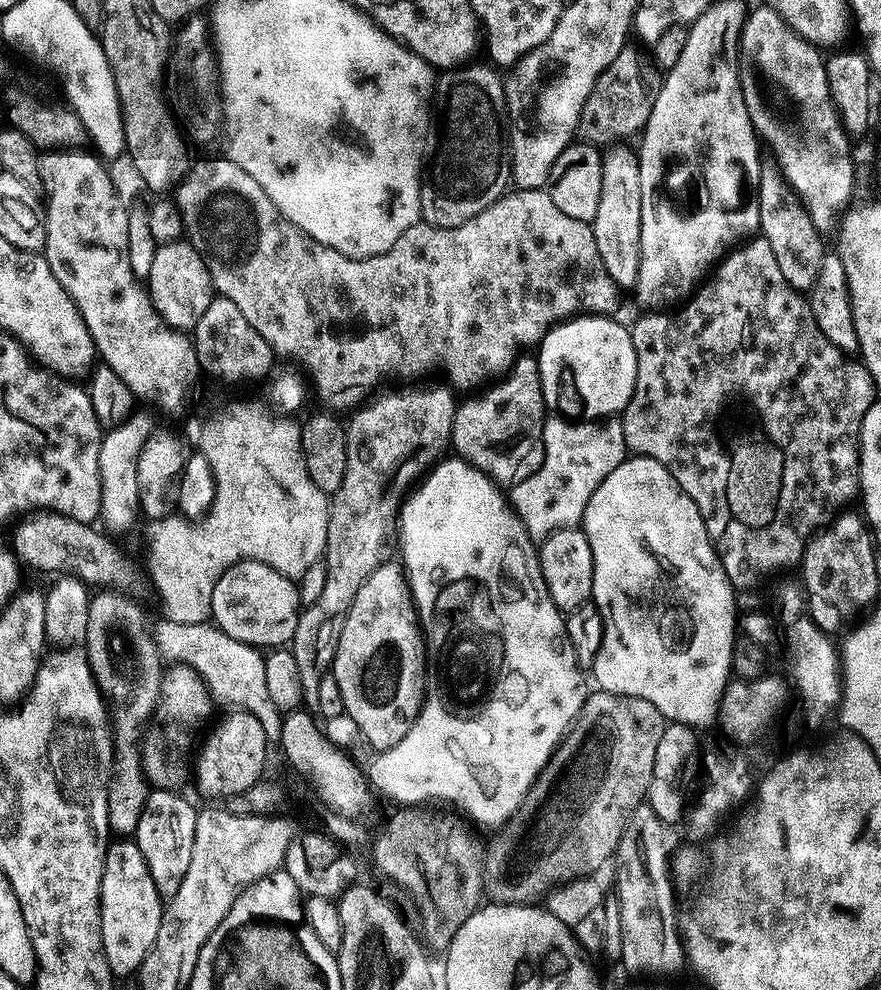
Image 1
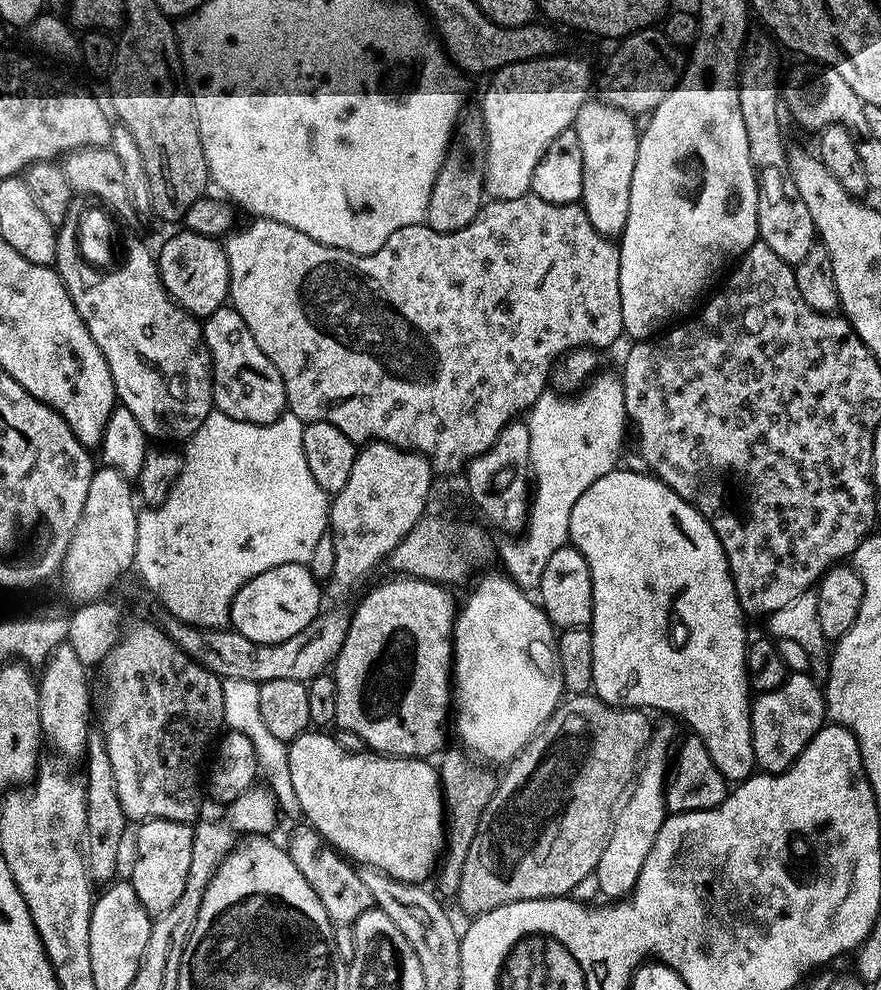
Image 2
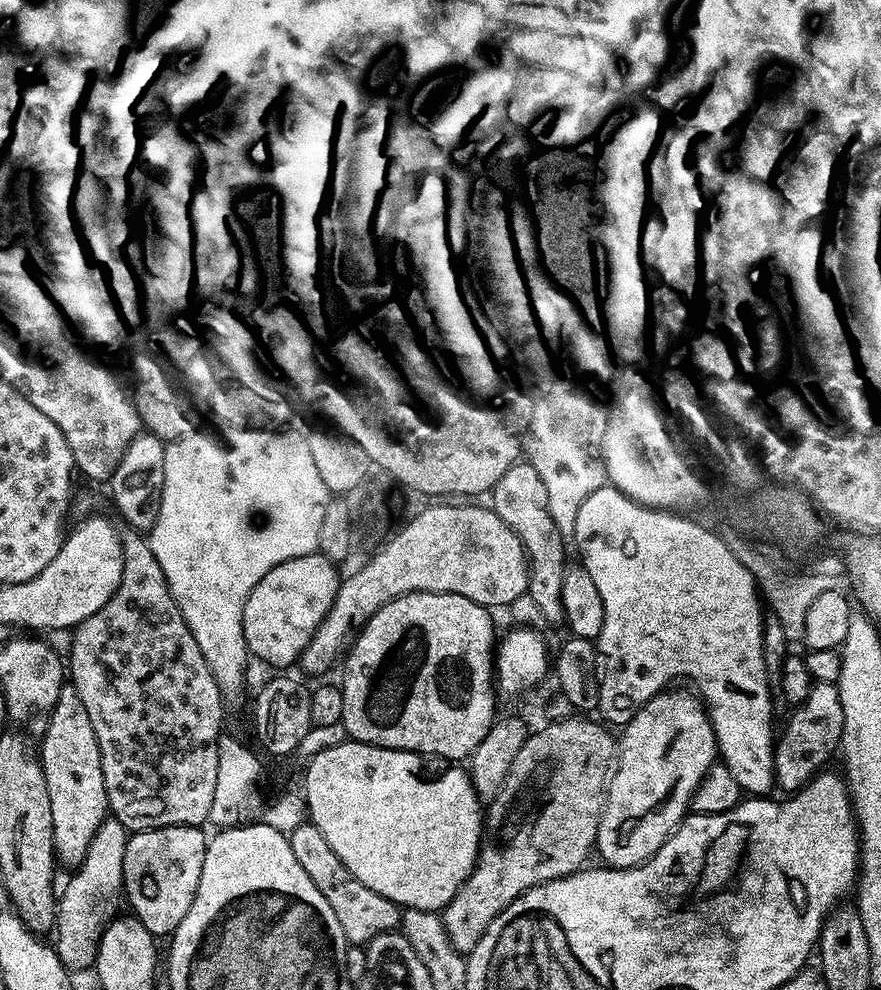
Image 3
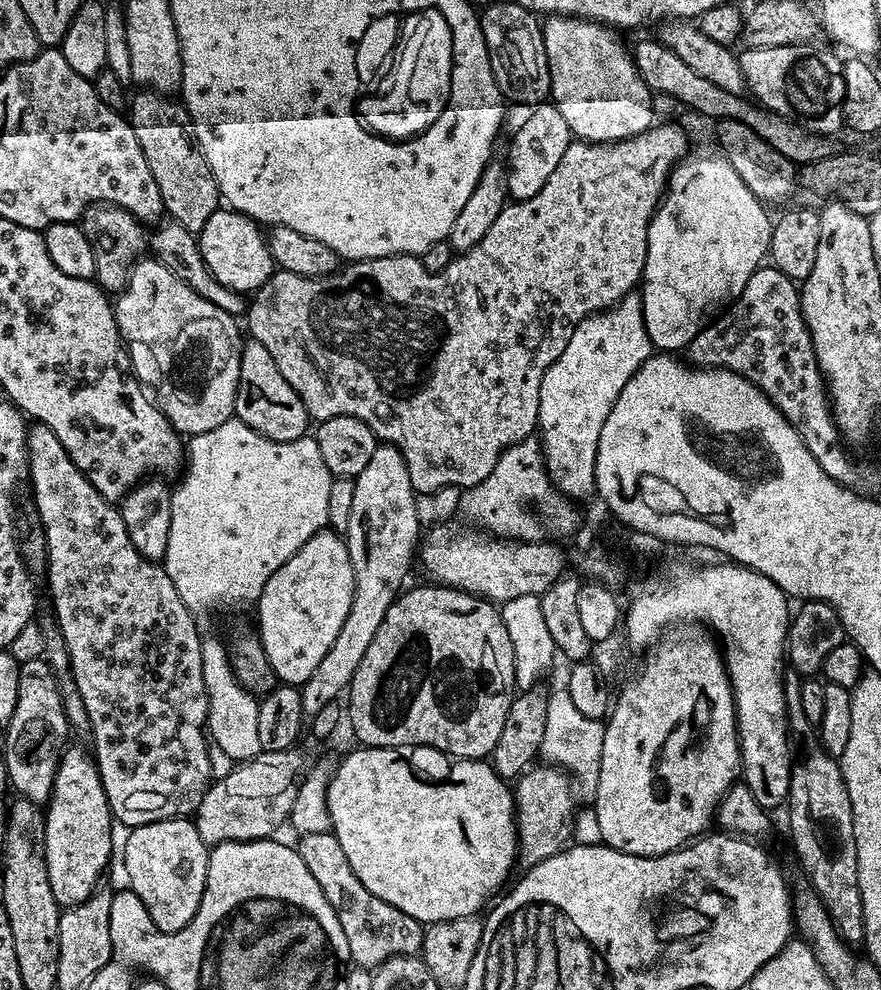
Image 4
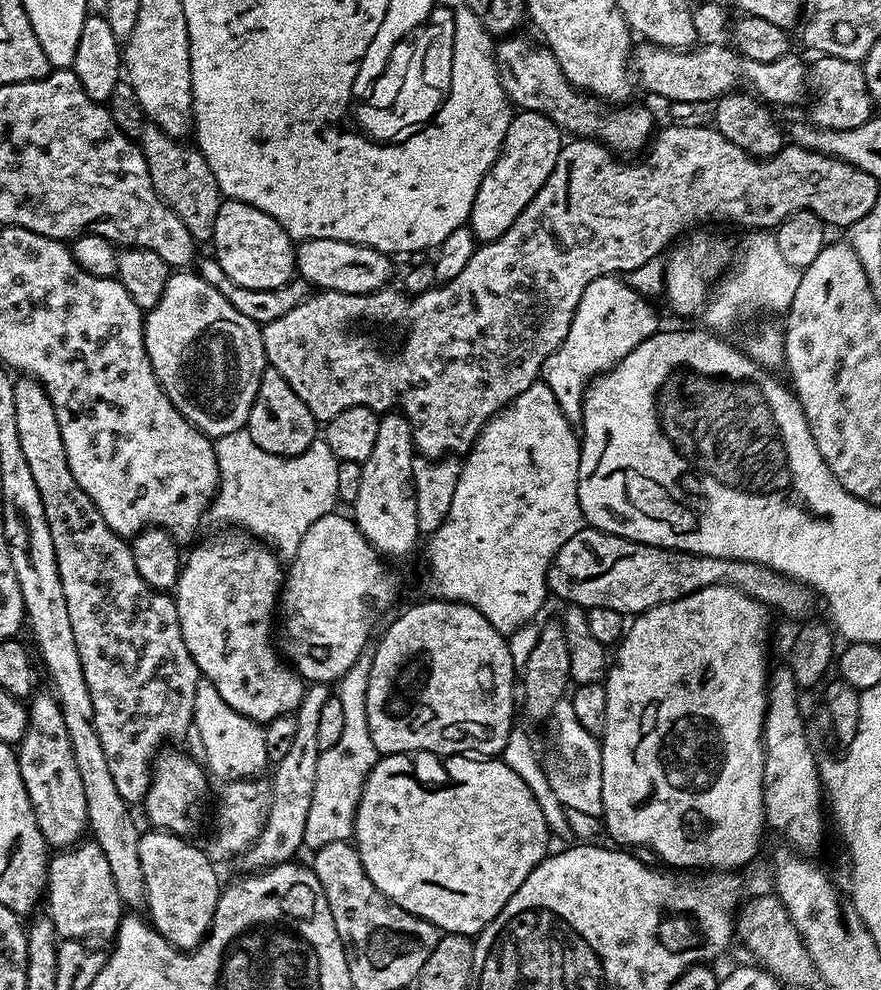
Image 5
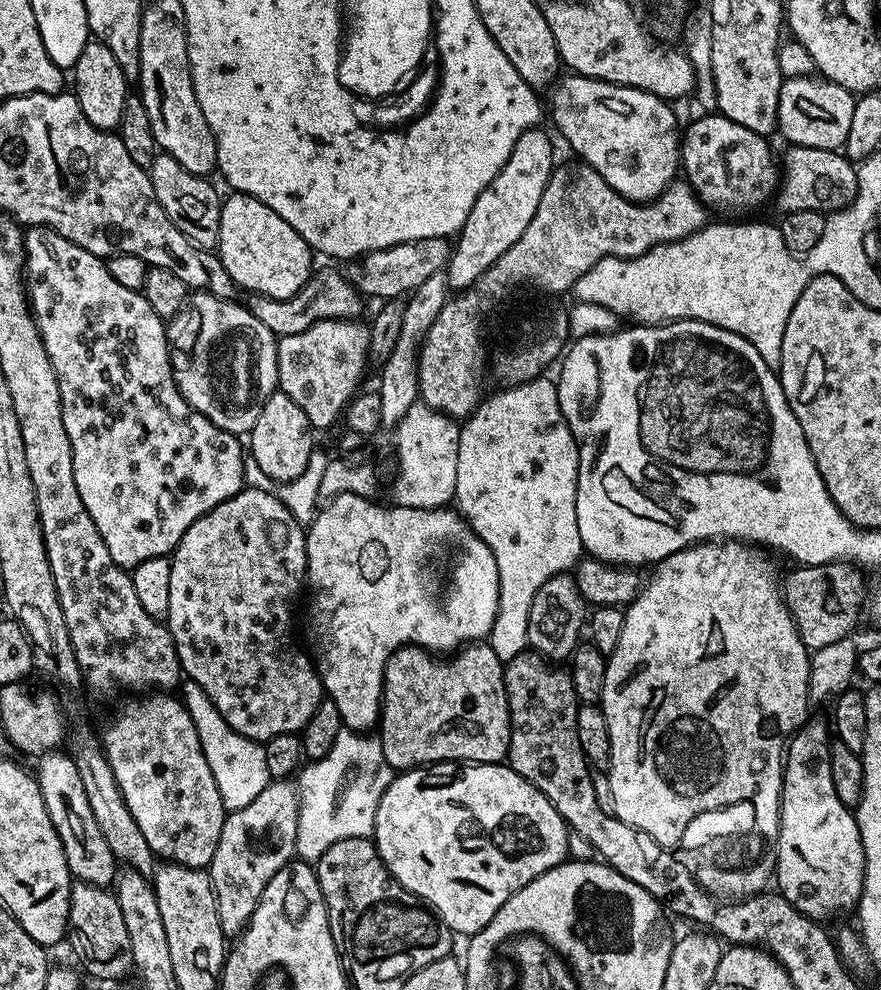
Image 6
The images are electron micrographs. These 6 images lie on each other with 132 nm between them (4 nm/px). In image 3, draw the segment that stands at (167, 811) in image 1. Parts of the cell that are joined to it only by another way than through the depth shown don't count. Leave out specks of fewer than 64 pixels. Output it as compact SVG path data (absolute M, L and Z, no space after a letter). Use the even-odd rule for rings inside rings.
M175 824L169 828L150 828L147 832L132 832L128 837L124 859L124 890L131 915L150 930L154 938L171 937L178 922L186 918L190 902L202 878L202 862L206 836L199 827Z

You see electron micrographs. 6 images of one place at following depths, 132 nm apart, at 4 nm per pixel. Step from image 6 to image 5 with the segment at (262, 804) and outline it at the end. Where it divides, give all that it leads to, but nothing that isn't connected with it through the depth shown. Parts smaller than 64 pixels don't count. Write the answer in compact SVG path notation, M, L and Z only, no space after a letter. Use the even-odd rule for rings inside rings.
M309 683L304 690L304 697L294 713L298 722L298 731L294 743L286 758L274 765L272 780L270 779L270 799L268 801L268 817L258 834L256 841L238 857L241 873L259 874L269 868L275 868L278 864L287 864L299 848L305 847L304 835L306 834L306 814L310 814L310 802L314 798L314 778L318 778L318 722L322 719L322 706L334 695L333 689L327 684Z

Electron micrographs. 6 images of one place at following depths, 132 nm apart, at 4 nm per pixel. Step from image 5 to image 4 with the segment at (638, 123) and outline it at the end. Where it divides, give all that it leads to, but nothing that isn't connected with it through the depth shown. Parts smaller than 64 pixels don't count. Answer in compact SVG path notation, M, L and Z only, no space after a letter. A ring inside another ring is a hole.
M508 2L490 5L488 13L483 13L482 27L488 47L490 70L505 101L512 103L513 100L516 104L528 104L527 106L545 103L552 95L552 87L541 21L527 8Z

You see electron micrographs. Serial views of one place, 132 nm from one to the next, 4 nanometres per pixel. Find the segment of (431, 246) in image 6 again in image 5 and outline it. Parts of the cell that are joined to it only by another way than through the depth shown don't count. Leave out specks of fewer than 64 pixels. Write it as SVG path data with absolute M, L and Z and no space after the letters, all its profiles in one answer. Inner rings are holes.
M334 238L302 240L295 245L295 275L313 289L342 294L366 294L389 287L392 276L393 257L370 246L342 242Z

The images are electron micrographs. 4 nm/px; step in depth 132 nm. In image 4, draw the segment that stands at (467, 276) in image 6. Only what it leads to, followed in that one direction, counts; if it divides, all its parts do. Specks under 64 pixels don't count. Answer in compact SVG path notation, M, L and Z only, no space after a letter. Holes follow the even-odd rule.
M545 102L533 107L532 112L520 124L520 129L512 136L512 145L508 148L506 159L506 175L508 178L508 195L513 201L534 198L546 186L550 174L558 170L558 162L562 162L562 154L573 144L574 137L570 126L566 126L566 118L558 114L555 104Z

